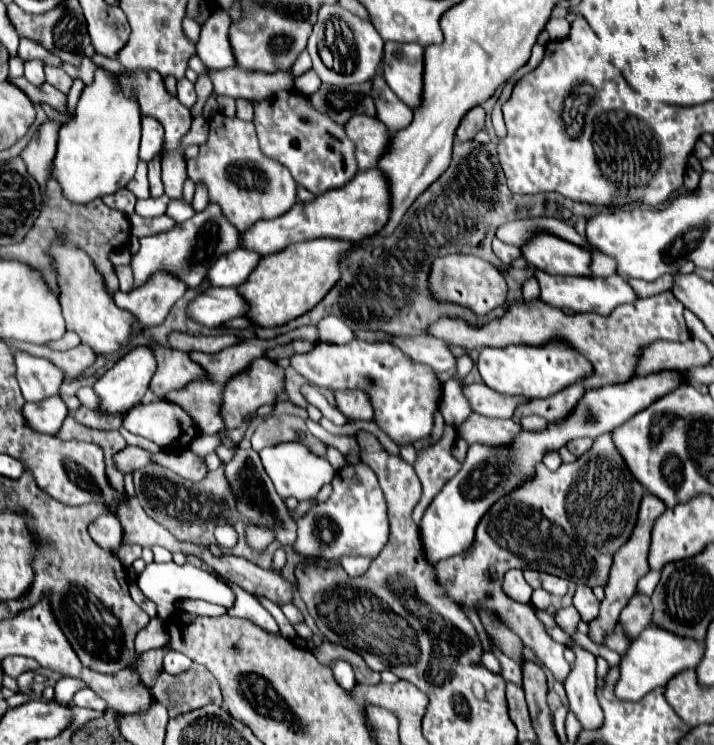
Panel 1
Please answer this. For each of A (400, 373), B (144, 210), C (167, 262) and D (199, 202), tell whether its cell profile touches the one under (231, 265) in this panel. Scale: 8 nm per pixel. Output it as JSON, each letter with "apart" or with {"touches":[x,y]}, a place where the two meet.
{"A":"apart","B":"apart","C":{"touches":[219,258]},"D":"apart"}

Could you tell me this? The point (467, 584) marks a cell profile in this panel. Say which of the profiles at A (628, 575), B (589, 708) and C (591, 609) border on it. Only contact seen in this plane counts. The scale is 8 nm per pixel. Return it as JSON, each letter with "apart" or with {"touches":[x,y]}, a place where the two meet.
{"A":{"touches":[627,540]},"B":{"touches":[568,673]},"C":{"touches":[585,585]}}

